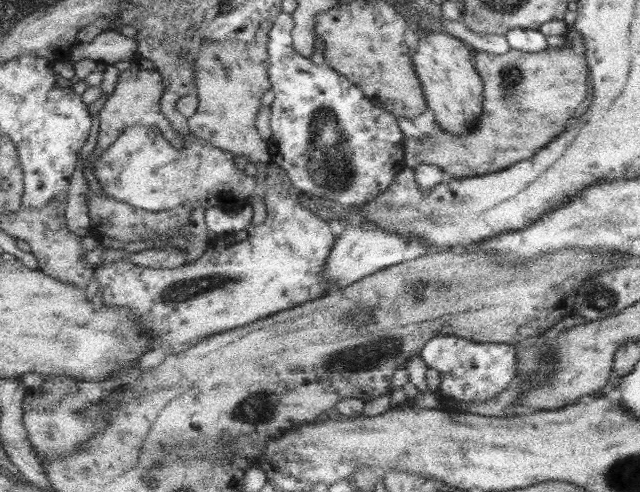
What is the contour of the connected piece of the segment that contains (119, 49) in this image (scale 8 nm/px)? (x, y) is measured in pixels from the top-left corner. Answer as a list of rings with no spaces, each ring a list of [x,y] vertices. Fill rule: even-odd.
[[[115,29],[98,34],[94,40],[93,43],[77,44],[70,61],[92,59],[106,66],[117,61],[130,61],[138,54],[136,38],[126,37]]]

